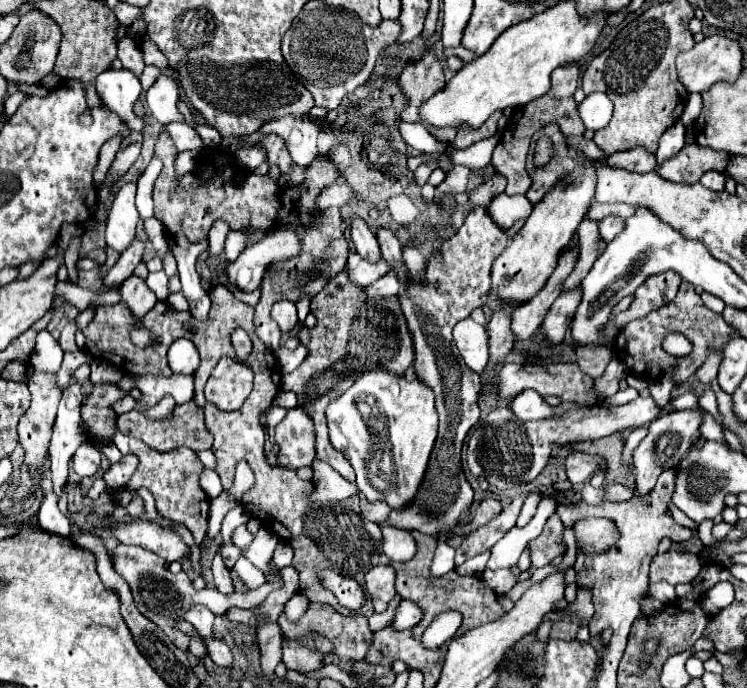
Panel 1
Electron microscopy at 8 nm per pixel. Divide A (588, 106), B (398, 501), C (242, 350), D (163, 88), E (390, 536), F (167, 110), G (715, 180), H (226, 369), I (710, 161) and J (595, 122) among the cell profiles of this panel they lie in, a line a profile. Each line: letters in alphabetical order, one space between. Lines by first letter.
A J
B
C
D F
E
G
H
I

